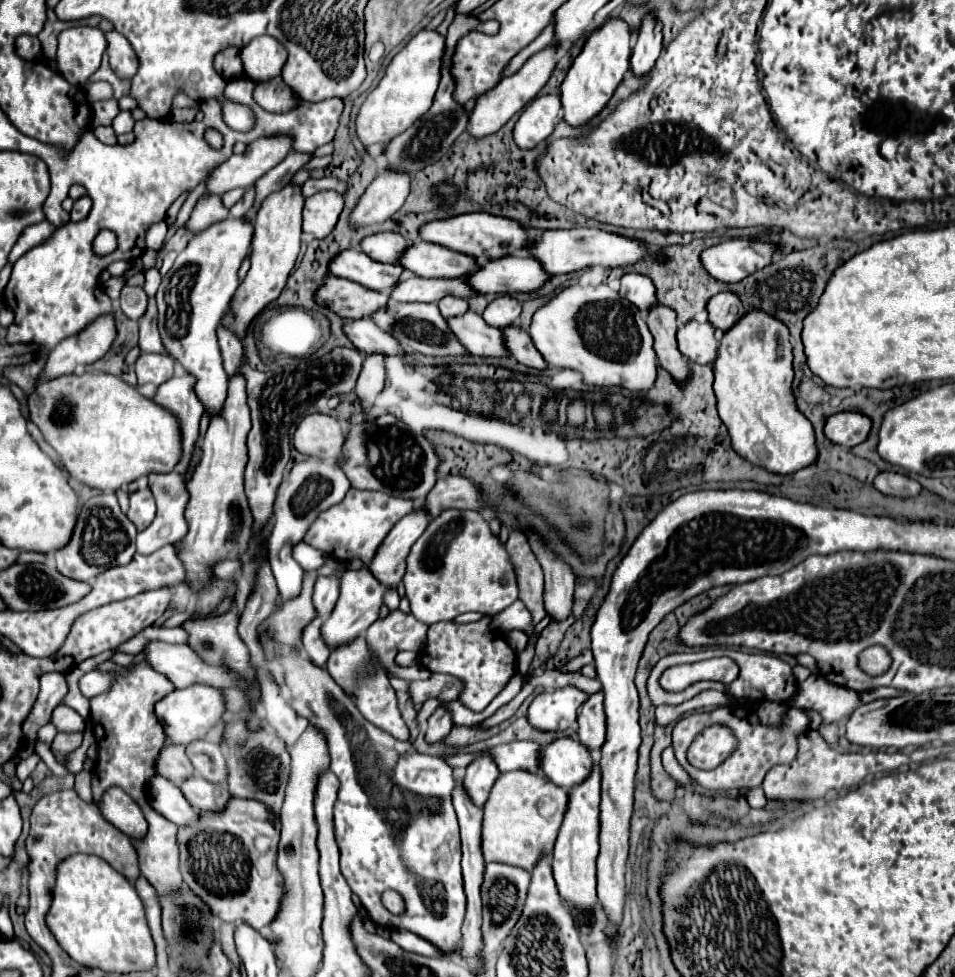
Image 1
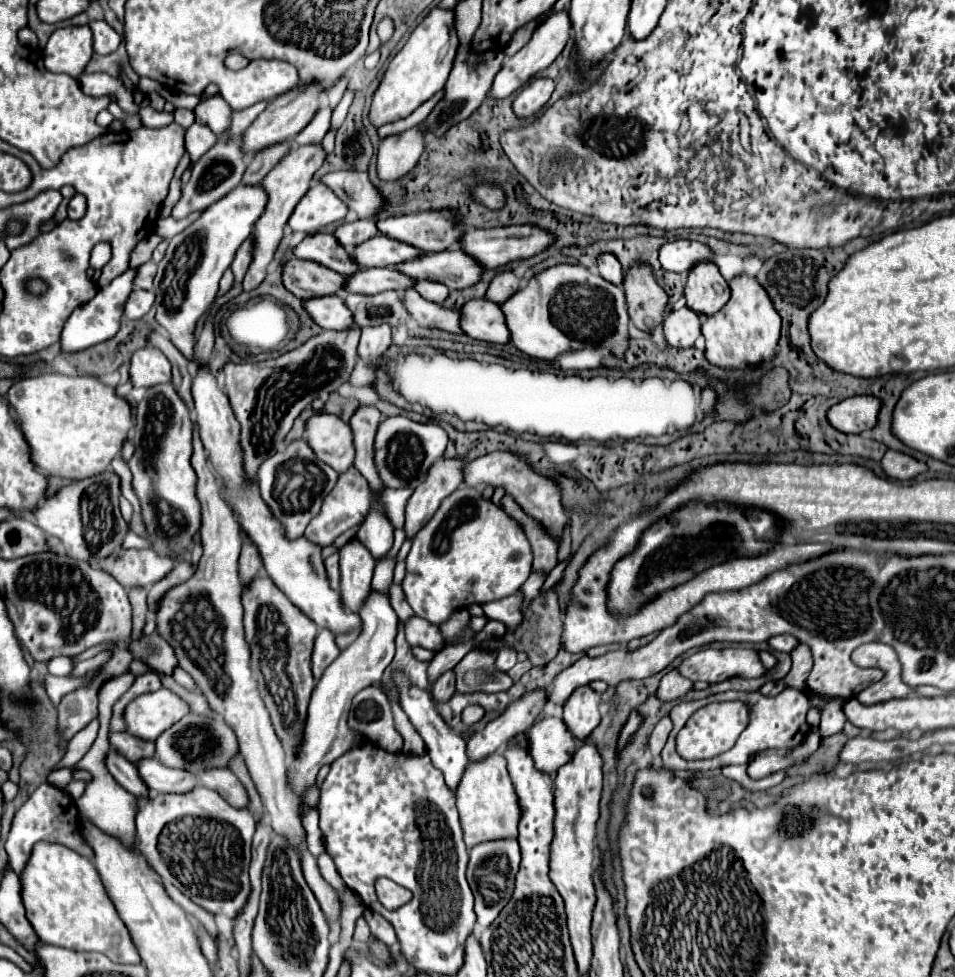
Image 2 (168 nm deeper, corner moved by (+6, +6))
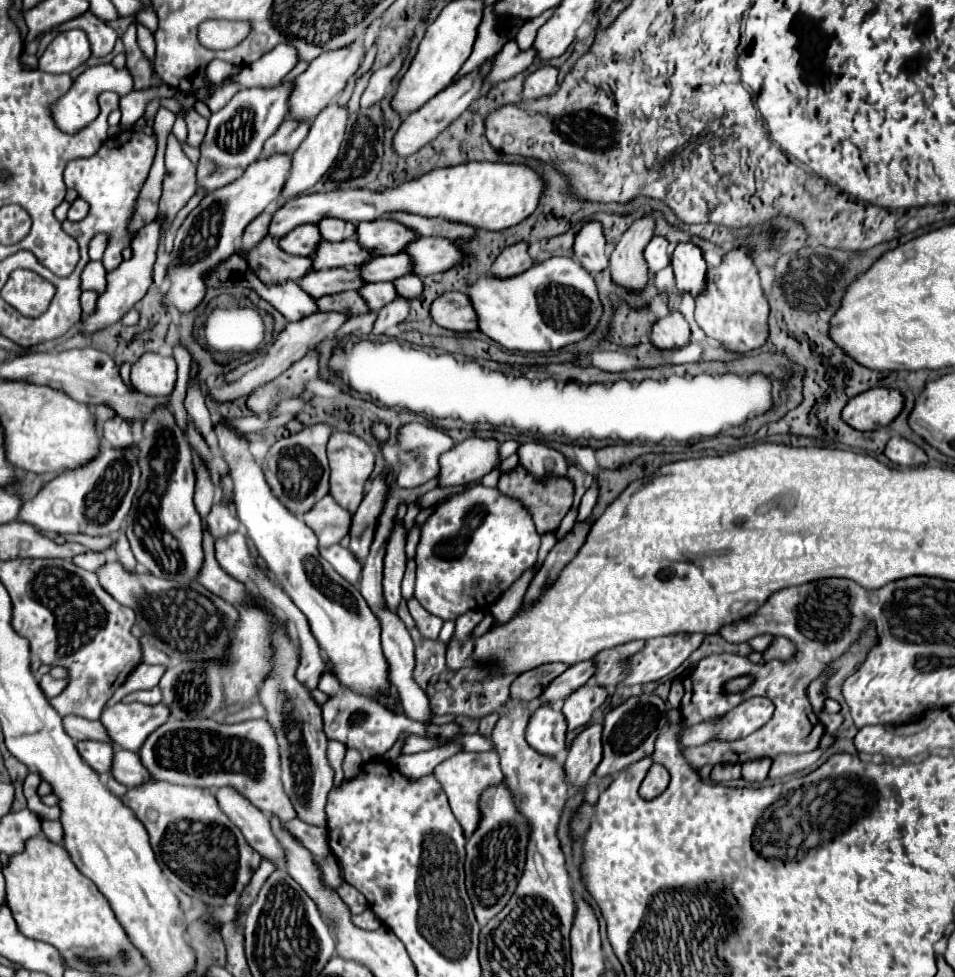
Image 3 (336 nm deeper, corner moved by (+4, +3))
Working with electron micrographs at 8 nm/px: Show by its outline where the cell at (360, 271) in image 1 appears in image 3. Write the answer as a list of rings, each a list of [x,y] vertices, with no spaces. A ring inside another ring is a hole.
[[[304,224],[304,226],[294,228],[288,236],[280,238],[280,248],[294,256],[312,256],[320,240],[322,240],[320,230],[314,224]]]

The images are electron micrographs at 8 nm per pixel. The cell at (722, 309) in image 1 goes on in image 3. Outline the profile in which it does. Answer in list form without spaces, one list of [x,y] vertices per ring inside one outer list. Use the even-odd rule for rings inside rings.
[[[690,242],[678,244],[672,252],[672,268],[676,276],[676,288],[690,296],[700,296],[704,292],[704,274],[708,264],[702,256],[702,250]]]

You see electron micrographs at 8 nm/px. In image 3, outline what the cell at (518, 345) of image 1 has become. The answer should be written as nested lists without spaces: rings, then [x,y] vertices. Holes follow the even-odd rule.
[[[446,292],[432,302],[432,320],[454,332],[478,332],[476,312],[468,294],[464,292]]]

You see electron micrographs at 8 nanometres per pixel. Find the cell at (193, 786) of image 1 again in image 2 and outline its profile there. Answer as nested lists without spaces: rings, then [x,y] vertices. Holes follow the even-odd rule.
[[[146,757],[136,763],[140,779],[146,783],[150,795],[156,793],[186,793],[196,787],[196,779],[190,773],[178,769],[166,769],[156,757]]]

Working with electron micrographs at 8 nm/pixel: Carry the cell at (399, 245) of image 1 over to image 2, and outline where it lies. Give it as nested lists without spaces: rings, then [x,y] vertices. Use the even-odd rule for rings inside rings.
[[[358,219],[358,221],[338,225],[334,231],[334,237],[346,251],[350,251],[354,249],[354,245],[360,245],[362,241],[366,241],[368,237],[374,237],[376,233],[378,229],[374,229],[372,219]]]

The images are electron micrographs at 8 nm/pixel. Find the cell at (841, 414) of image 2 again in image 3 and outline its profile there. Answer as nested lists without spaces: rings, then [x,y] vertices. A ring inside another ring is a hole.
[[[872,388],[854,396],[842,412],[842,420],[856,430],[870,432],[888,426],[902,410],[902,394],[890,388]]]

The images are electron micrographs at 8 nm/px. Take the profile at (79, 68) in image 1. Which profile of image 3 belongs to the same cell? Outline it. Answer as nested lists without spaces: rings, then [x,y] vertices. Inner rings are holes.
[[[68,30],[58,34],[40,56],[38,68],[50,74],[72,72],[90,58],[90,42],[82,30]]]

